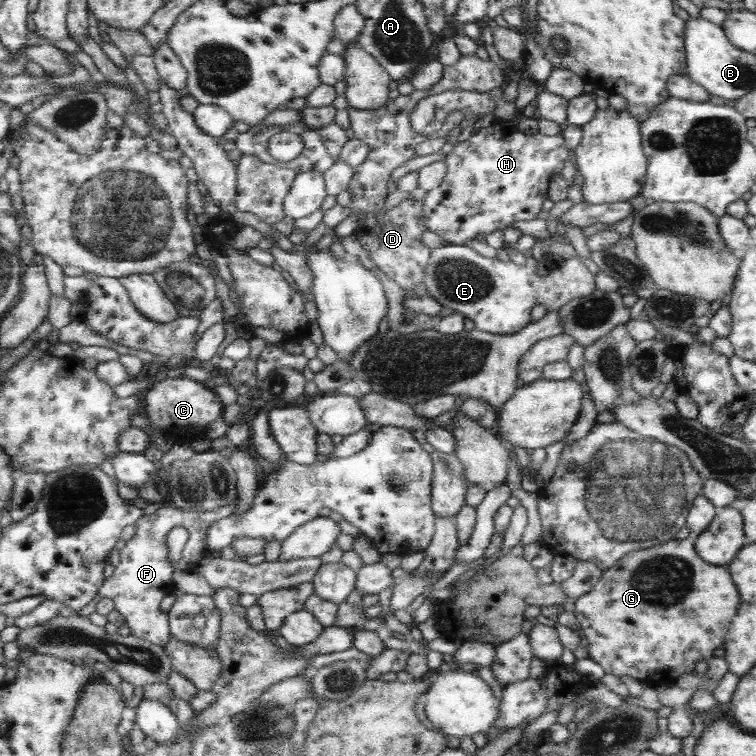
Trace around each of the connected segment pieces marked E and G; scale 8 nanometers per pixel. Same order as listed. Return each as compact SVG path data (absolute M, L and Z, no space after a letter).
M451 244L441 248L431 249L431 264L427 268L427 278L423 285L427 294L435 298L443 307L452 309L454 313L462 313L474 322L475 328L492 332L493 334L515 334L525 328L531 321L531 310L537 305L543 306L545 311L557 311L565 307L571 300L579 296L587 296L595 292L594 276L582 265L572 260L566 260L562 266L551 265L546 276L539 276L533 262L528 261L525 266L517 266L515 262L504 262L482 256L469 245Z
M693 539L667 540L659 546L651 546L651 548L639 549L628 552L618 561L615 561L609 568L602 571L600 578L595 585L585 594L579 596L572 604L573 616L579 624L579 630L587 642L587 656L593 662L597 662L603 669L604 674L613 674L613 676L629 676L635 680L646 683L647 686L663 687L673 684L680 674L693 671L693 664L697 660L707 661L712 656L711 652L718 646L722 645L723 637L731 624L731 619L735 616L738 604L741 602L737 589L733 586L728 570L719 565L709 564L705 560L701 560L695 554Z

